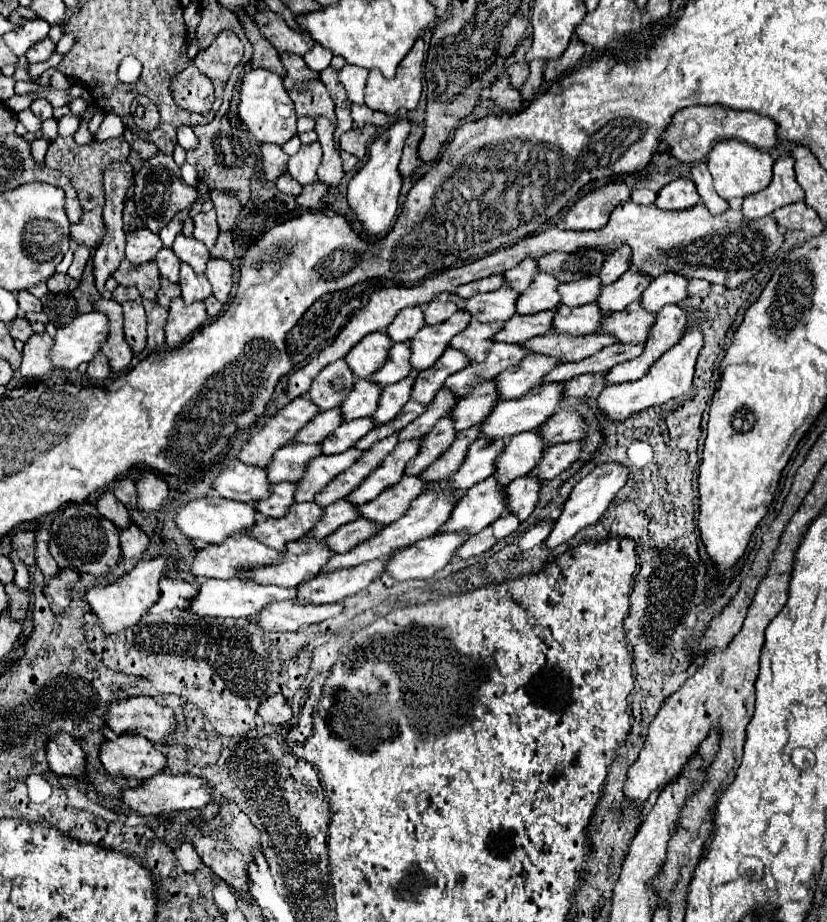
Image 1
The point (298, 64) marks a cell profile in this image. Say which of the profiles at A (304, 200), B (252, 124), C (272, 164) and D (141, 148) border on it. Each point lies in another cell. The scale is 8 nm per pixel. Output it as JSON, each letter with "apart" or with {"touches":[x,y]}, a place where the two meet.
{"A":"apart","B":{"touches":[283,83]},"C":"apart","D":"apart"}

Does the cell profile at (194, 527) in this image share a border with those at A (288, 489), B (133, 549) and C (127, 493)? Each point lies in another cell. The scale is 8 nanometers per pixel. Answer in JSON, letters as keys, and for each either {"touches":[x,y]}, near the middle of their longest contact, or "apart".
{"A":{"touches":[256,510]},"B":"apart","C":"apart"}

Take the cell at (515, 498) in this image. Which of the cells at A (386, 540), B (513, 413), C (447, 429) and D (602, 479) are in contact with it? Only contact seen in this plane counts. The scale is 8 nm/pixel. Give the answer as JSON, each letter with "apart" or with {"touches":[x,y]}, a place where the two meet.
{"A":"apart","B":"apart","C":"apart","D":"apart"}

